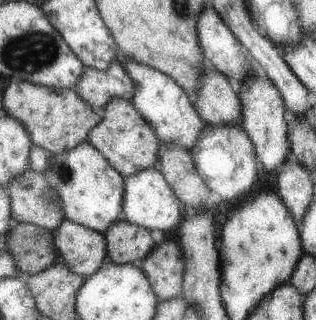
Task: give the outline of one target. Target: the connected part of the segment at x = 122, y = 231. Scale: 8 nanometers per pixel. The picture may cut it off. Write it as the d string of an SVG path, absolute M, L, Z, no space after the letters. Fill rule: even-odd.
M121 219L103 232L107 258L116 264L138 263L154 248L154 238L146 228Z

